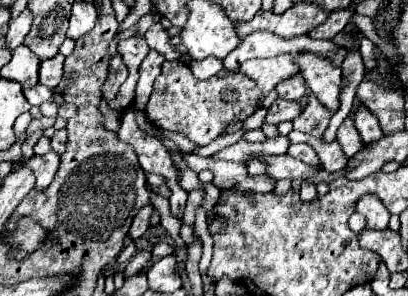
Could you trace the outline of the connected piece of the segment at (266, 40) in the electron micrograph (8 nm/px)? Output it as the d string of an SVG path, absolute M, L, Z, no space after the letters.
M257 31L257 33L251 33L249 37L245 37L245 41L241 41L241 45L237 49L233 49L233 53L229 53L229 57L225 57L223 67L229 71L237 71L247 59L275 57L279 53L295 53L299 49L307 49L317 55L319 53L331 55L331 51L335 49L335 43L333 41L317 41L307 35L285 41L269 31Z

